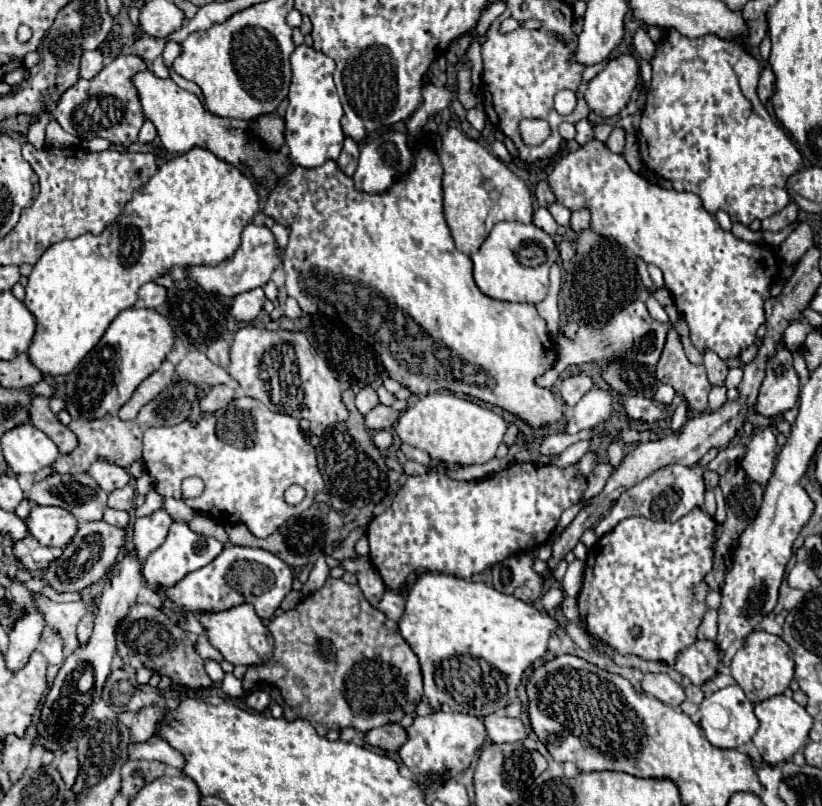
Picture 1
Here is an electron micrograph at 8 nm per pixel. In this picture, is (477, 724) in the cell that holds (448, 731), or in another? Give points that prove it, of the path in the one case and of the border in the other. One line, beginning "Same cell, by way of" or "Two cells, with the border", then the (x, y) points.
Same cell, by way of (462, 722)

